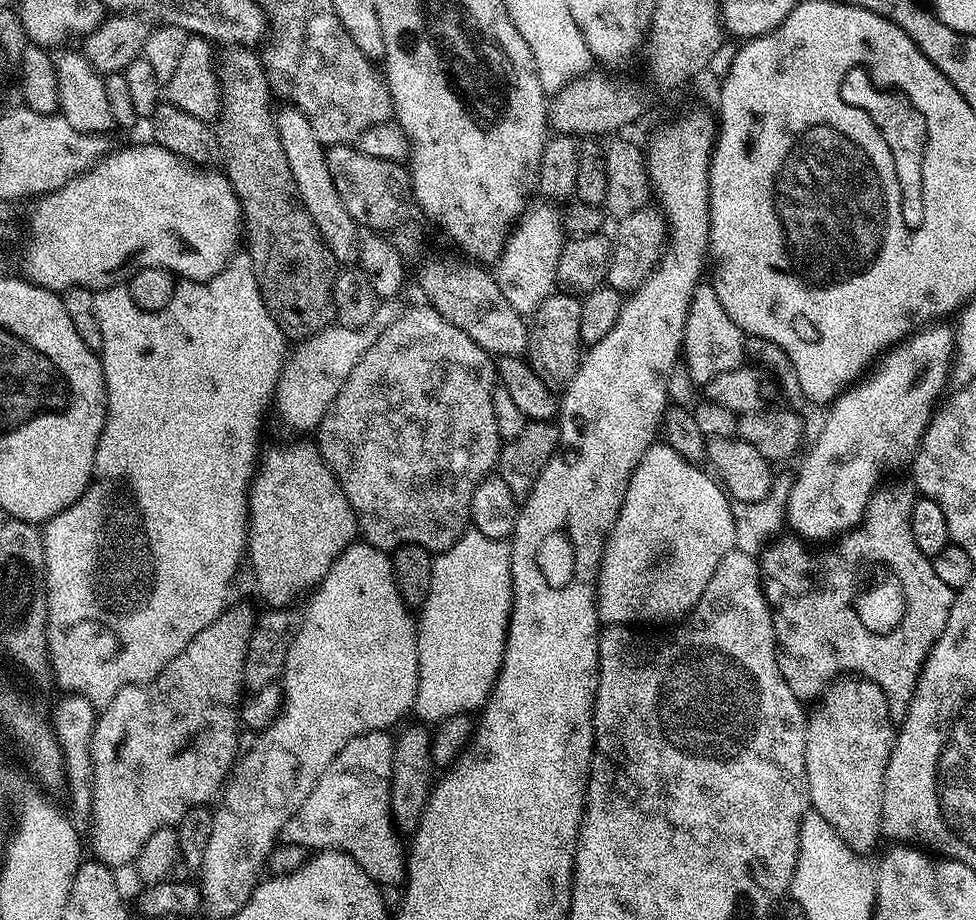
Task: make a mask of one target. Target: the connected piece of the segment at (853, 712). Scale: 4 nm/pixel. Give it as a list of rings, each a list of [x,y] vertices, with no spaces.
[[[841,678],[832,681],[824,695],[820,697],[816,708],[811,709],[808,721],[808,737],[806,738],[806,778],[808,779],[808,799],[810,801],[811,811],[822,814],[830,826],[846,841],[849,848],[857,854],[868,854],[868,851],[876,844],[876,839],[881,839],[882,829],[880,820],[882,819],[882,794],[884,793],[884,779],[886,778],[886,766],[890,762],[892,748],[896,745],[897,729],[894,727],[894,718],[888,713],[888,703],[886,694],[875,684],[863,678]]]

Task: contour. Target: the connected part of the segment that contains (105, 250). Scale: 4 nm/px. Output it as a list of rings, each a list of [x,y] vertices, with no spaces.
[[[154,142],[147,143],[132,144],[129,148],[117,147],[107,156],[102,157],[94,167],[87,168],[82,175],[66,182],[66,186],[48,192],[35,201],[36,209],[33,210],[32,217],[28,220],[28,232],[32,235],[32,241],[29,242],[28,249],[24,252],[23,279],[31,280],[32,283],[48,288],[57,294],[63,294],[70,288],[93,290],[115,288],[131,280],[133,274],[138,270],[147,268],[165,268],[167,272],[186,280],[209,280],[217,276],[232,261],[232,257],[237,255],[239,249],[236,247],[239,244],[241,247],[242,244],[244,214],[240,210],[240,199],[236,197],[236,191],[232,189],[232,183],[229,182],[227,175],[220,170],[212,172],[216,170],[205,170],[203,167],[193,166],[162,146]]]

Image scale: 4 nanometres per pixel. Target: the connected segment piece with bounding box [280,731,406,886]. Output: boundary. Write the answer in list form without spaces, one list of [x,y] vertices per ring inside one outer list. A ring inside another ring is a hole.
[[[387,731],[383,732],[367,732],[358,738],[354,738],[350,742],[346,742],[346,746],[342,746],[342,750],[338,750],[338,754],[334,758],[334,762],[330,762],[330,766],[326,766],[326,770],[322,774],[322,778],[318,778],[318,782],[314,786],[314,790],[310,790],[310,798],[306,798],[306,802],[302,802],[302,806],[298,806],[298,810],[288,819],[286,826],[280,828],[280,840],[286,844],[297,844],[309,850],[323,850],[325,848],[336,848],[340,852],[350,854],[350,858],[354,858],[354,862],[358,862],[358,866],[362,866],[362,870],[366,870],[369,878],[378,885],[387,886],[387,884],[403,885],[406,880],[406,844],[402,839],[401,833],[392,822],[392,807],[390,806],[390,796],[392,794],[392,750],[394,740]]]

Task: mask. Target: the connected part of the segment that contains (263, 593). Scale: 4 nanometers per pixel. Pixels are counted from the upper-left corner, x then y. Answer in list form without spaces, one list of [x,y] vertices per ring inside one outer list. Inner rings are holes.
[[[308,438],[297,440],[300,440],[297,444],[288,444],[285,448],[272,448],[265,456],[263,453],[248,490],[248,547],[246,549],[246,556],[249,561],[252,559],[252,576],[256,579],[256,588],[260,591],[260,596],[265,600],[265,605],[268,608],[286,608],[295,605],[294,602],[299,596],[305,595],[304,597],[307,597],[309,593],[323,582],[330,570],[330,566],[334,566],[334,562],[344,552],[344,549],[349,548],[358,536],[356,511],[350,506],[350,502],[346,498],[342,486],[336,481],[336,475],[328,469],[328,463],[322,458],[319,447],[313,441],[311,444]]]

